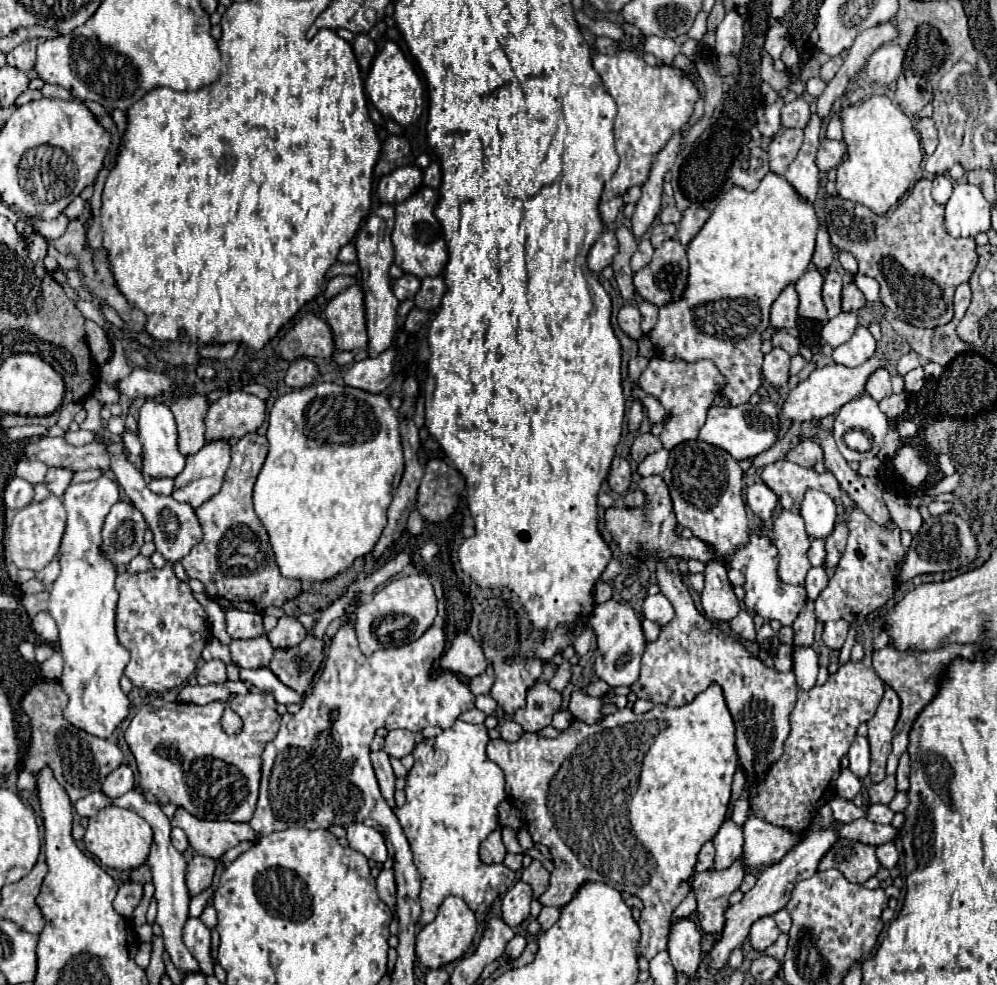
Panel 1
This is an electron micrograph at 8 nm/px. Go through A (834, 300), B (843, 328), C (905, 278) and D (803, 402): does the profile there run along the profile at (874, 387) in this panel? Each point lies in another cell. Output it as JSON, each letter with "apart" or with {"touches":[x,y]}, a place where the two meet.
{"A":"apart","B":"apart","C":"apart","D":{"touches":[871,374]}}

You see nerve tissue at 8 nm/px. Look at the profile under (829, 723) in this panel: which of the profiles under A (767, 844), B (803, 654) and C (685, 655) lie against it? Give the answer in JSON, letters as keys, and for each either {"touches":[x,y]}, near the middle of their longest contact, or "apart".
{"A":{"touches":[775,825]},"B":{"touches":[807,689]},"C":{"touches":[784,741]}}

